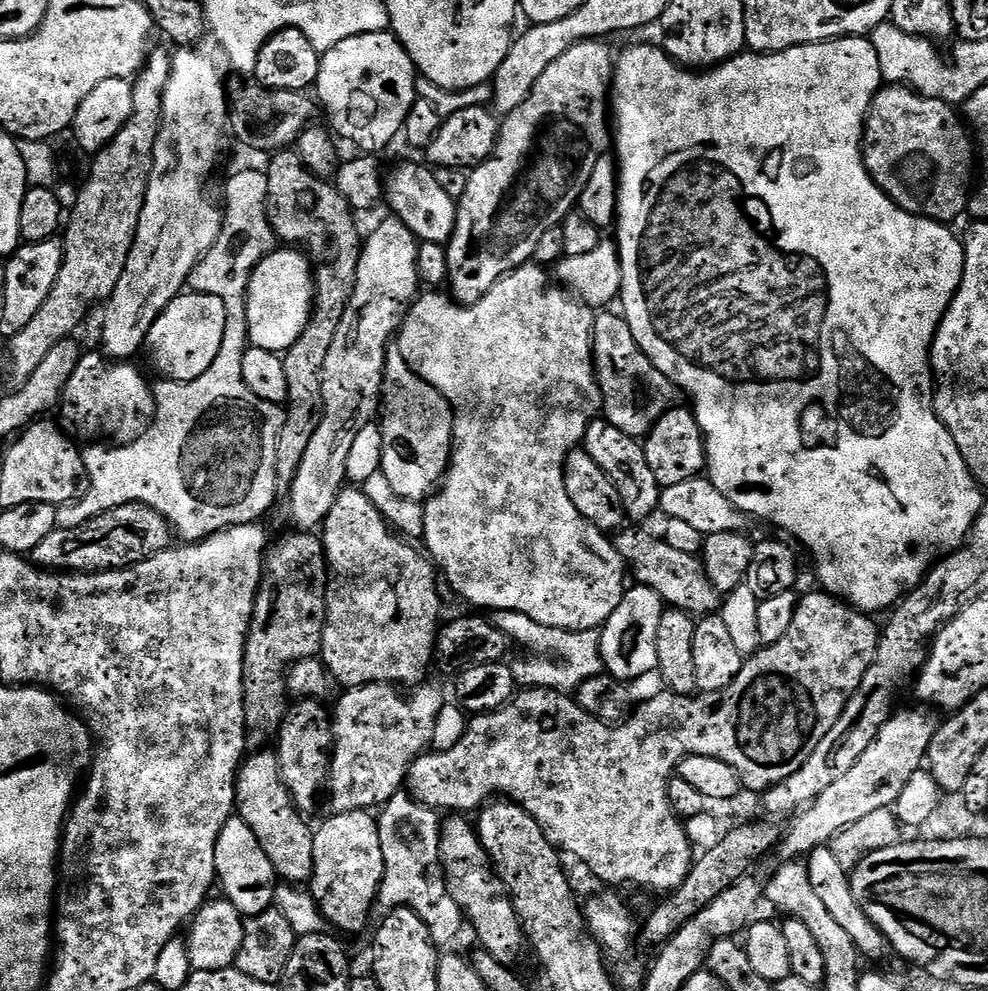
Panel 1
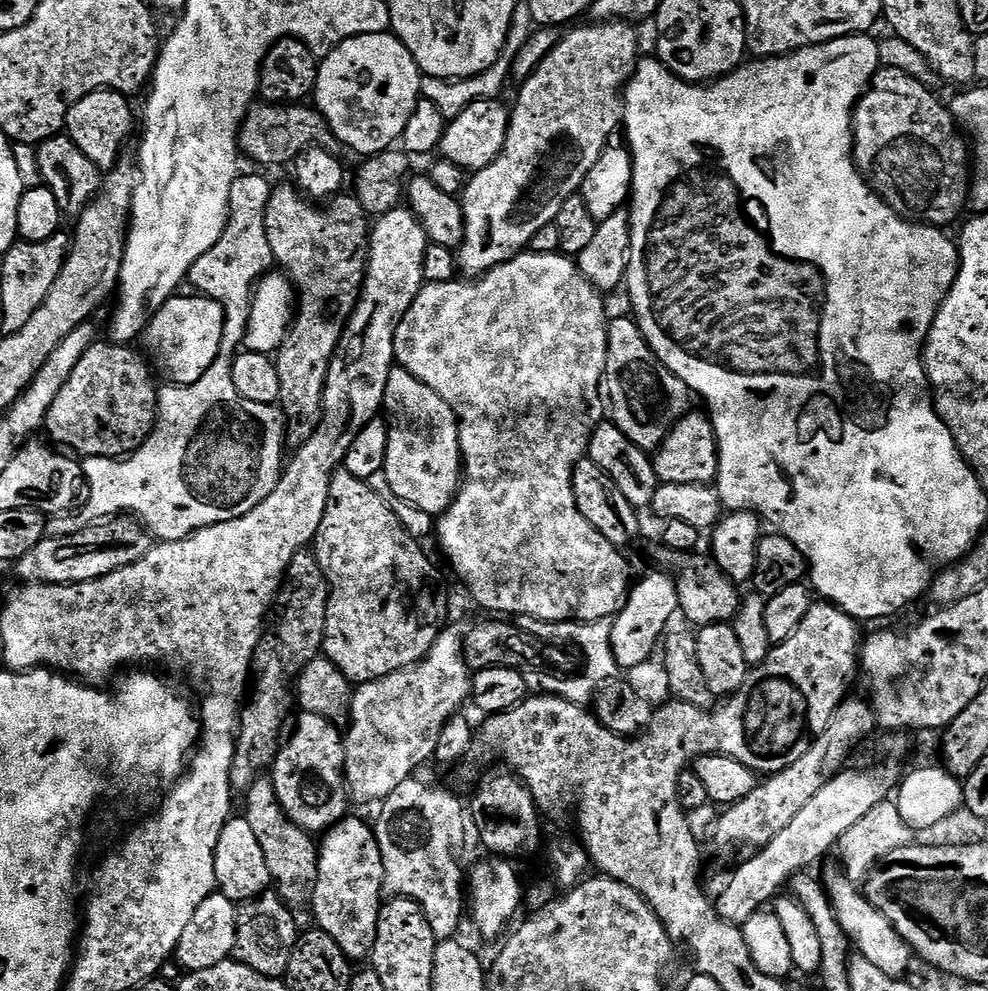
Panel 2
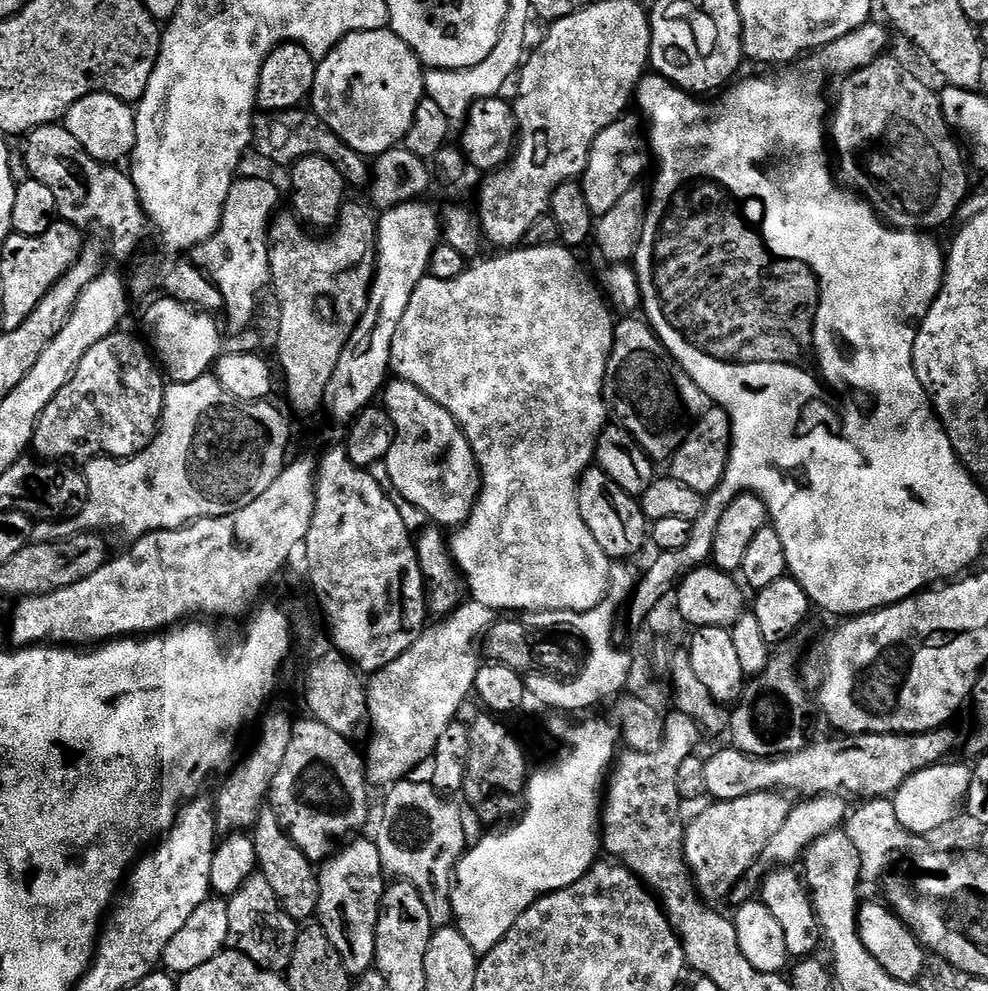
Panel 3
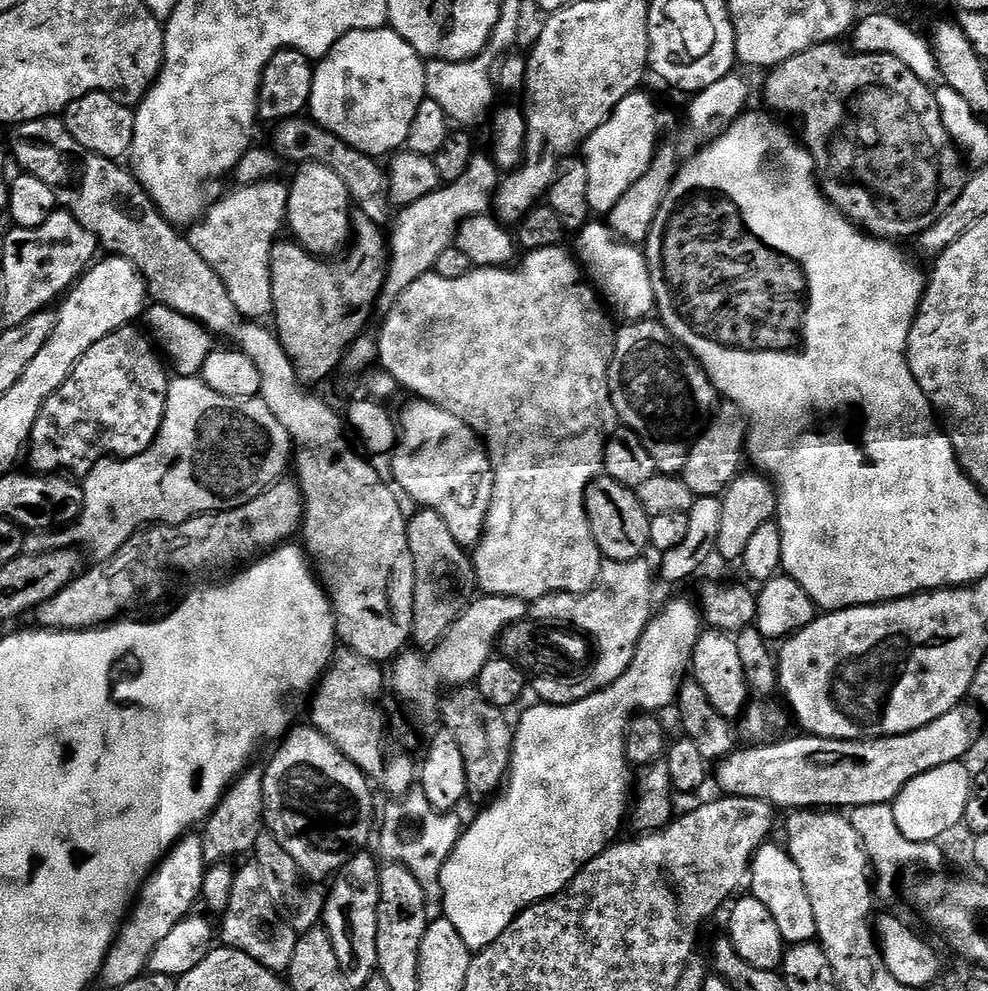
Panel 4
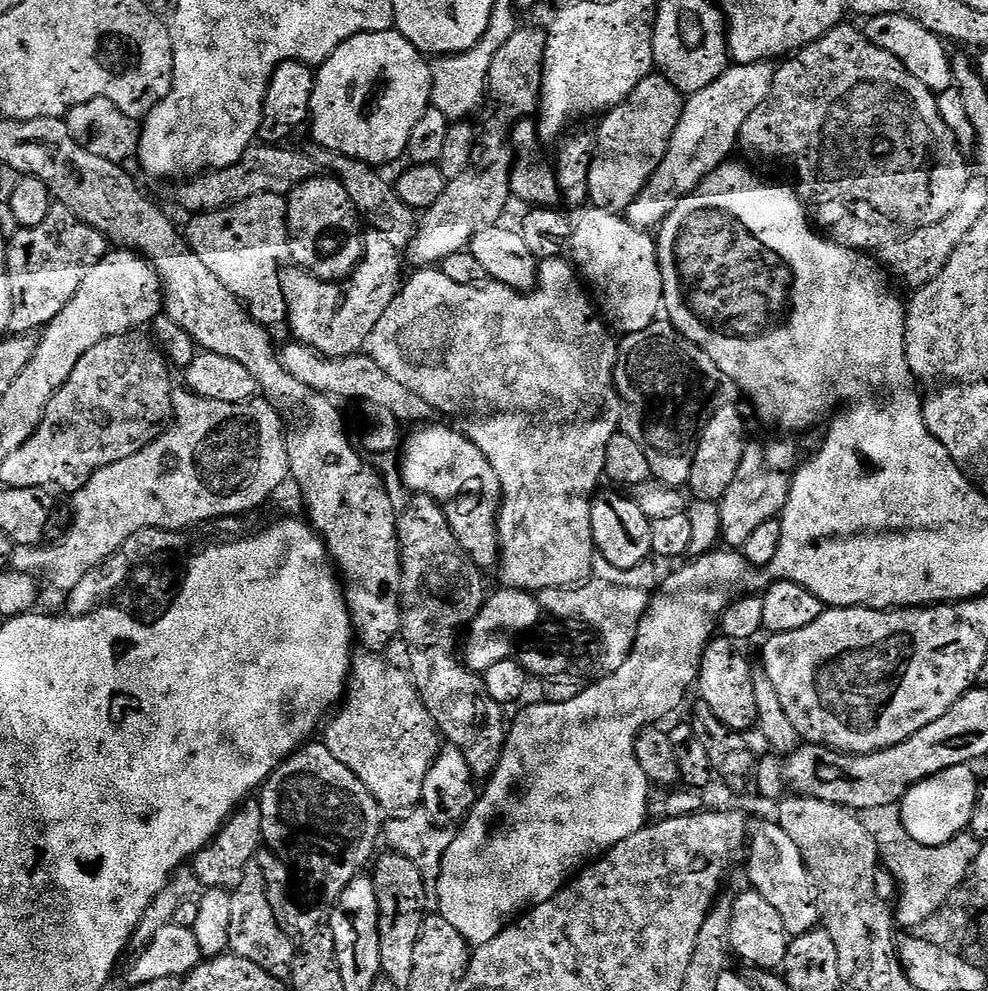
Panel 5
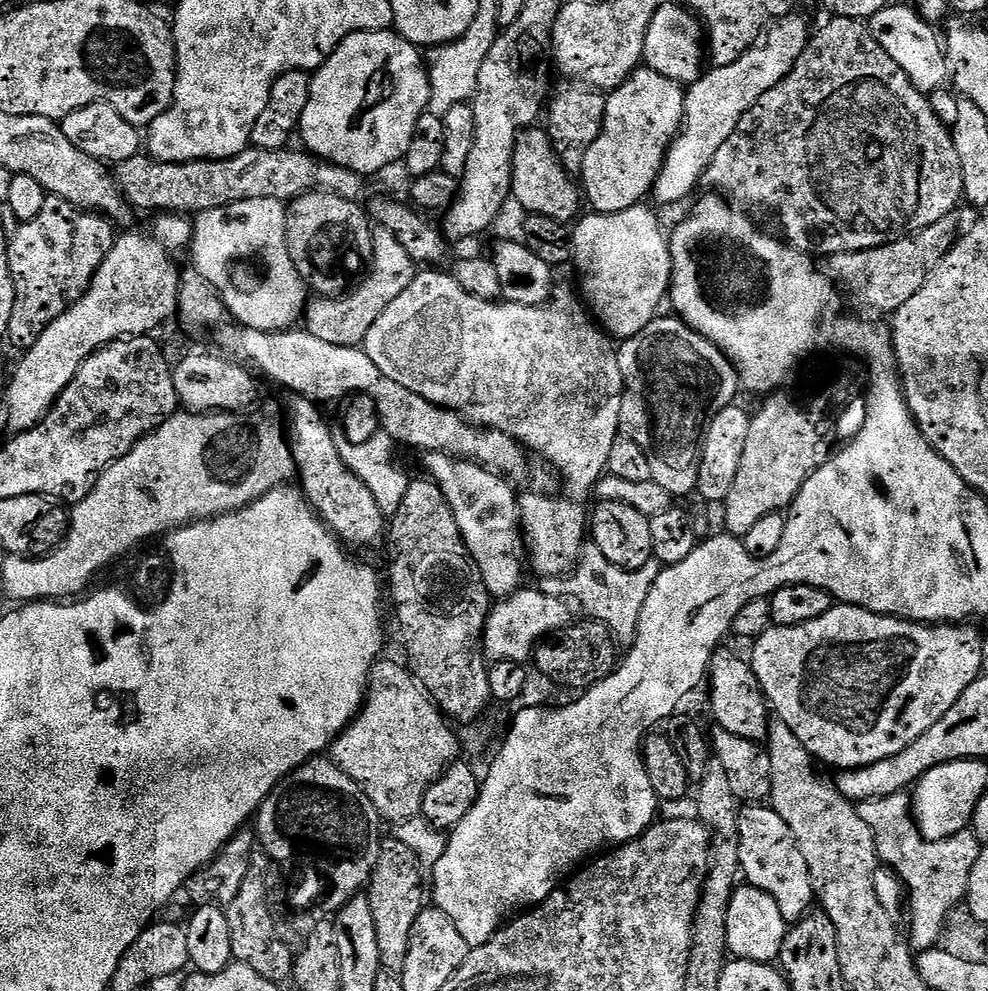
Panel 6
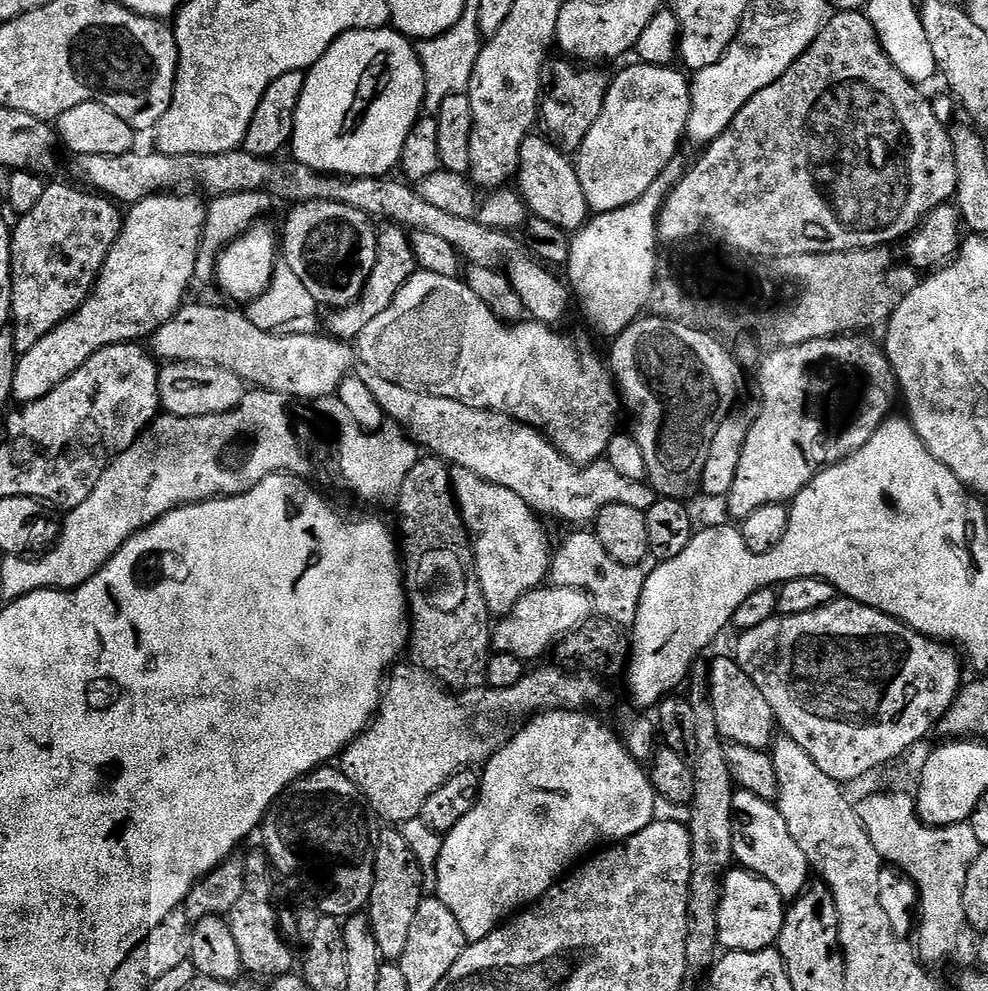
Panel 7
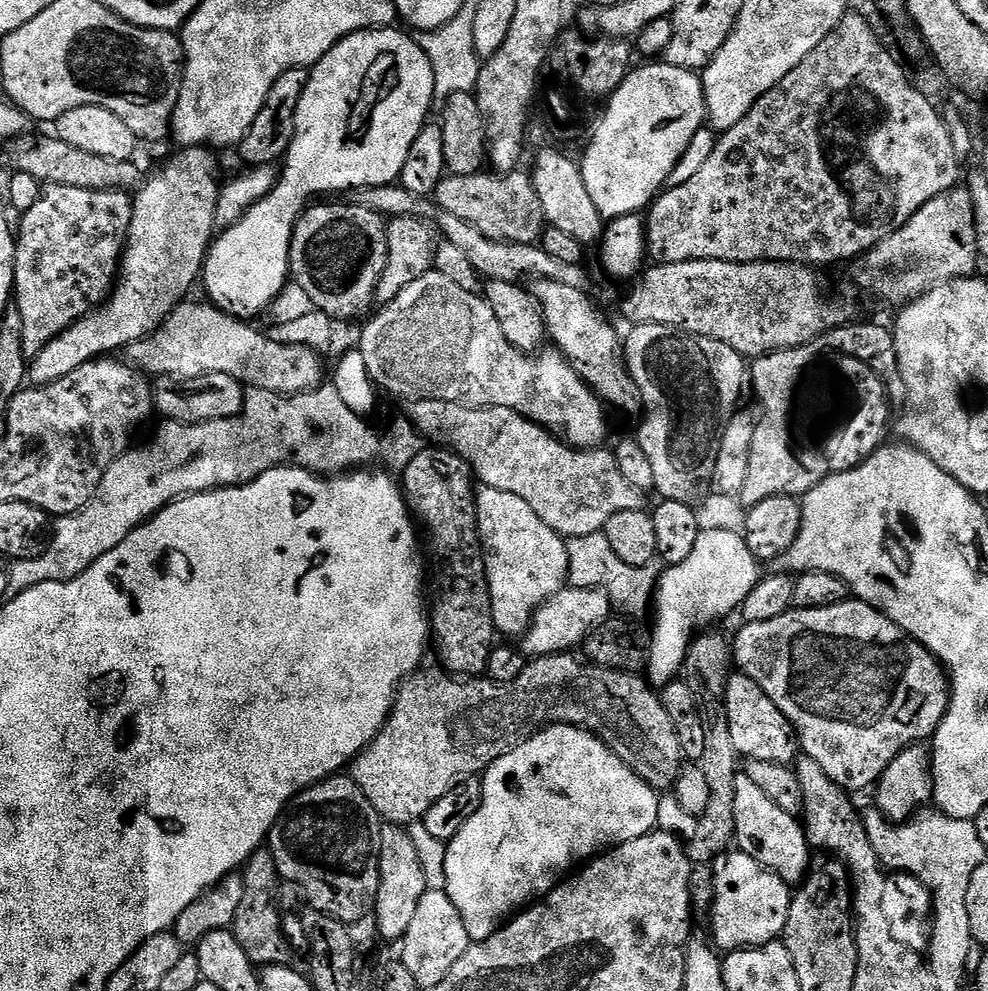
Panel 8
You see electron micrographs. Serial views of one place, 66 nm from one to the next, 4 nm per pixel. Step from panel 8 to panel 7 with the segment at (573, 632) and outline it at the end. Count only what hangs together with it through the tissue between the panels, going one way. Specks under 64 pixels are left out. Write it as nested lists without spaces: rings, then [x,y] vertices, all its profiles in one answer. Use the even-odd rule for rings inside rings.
[[[541,586],[528,592],[516,603],[509,616],[492,629],[492,646],[496,652],[514,654],[514,658],[531,662],[555,649],[560,641],[593,619],[594,605],[588,593],[577,588]]]

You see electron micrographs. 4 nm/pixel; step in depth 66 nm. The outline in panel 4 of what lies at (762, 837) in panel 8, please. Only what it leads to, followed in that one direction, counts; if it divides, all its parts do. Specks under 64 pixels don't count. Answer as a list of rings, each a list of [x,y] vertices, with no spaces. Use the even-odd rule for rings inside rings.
[[[769,842],[763,844],[752,856],[750,869],[751,895],[766,910],[778,925],[785,945],[811,944],[816,940],[816,919],[814,906],[810,902],[810,894],[806,894],[806,882],[802,882],[802,870],[798,870],[798,862],[788,853],[783,843]]]

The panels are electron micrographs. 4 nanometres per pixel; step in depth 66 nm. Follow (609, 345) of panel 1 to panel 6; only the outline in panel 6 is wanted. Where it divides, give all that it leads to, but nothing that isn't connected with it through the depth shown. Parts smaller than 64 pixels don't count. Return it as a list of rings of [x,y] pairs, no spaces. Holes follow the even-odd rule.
[[[672,314],[667,315],[655,318],[644,330],[619,345],[620,369],[626,393],[620,430],[623,435],[634,438],[642,450],[646,450],[646,458],[650,458],[651,480],[665,487],[673,498],[691,497],[696,491],[700,449],[710,422],[714,422],[714,418],[718,418],[726,406],[734,403],[737,399],[736,388],[739,389],[741,383],[736,374],[736,365],[723,352],[683,320]]]

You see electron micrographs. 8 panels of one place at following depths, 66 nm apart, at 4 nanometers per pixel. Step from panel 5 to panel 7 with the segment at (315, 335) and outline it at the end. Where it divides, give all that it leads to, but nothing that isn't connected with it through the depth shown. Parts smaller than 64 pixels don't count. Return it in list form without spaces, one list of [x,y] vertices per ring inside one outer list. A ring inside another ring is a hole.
[[[384,226],[378,232],[378,258],[376,266],[372,271],[368,284],[364,287],[364,292],[348,308],[337,308],[331,313],[328,320],[327,331],[337,340],[345,342],[355,341],[394,302],[394,298],[402,290],[402,286],[418,270],[416,262],[416,251],[412,249],[412,241],[409,233],[400,226]]]

